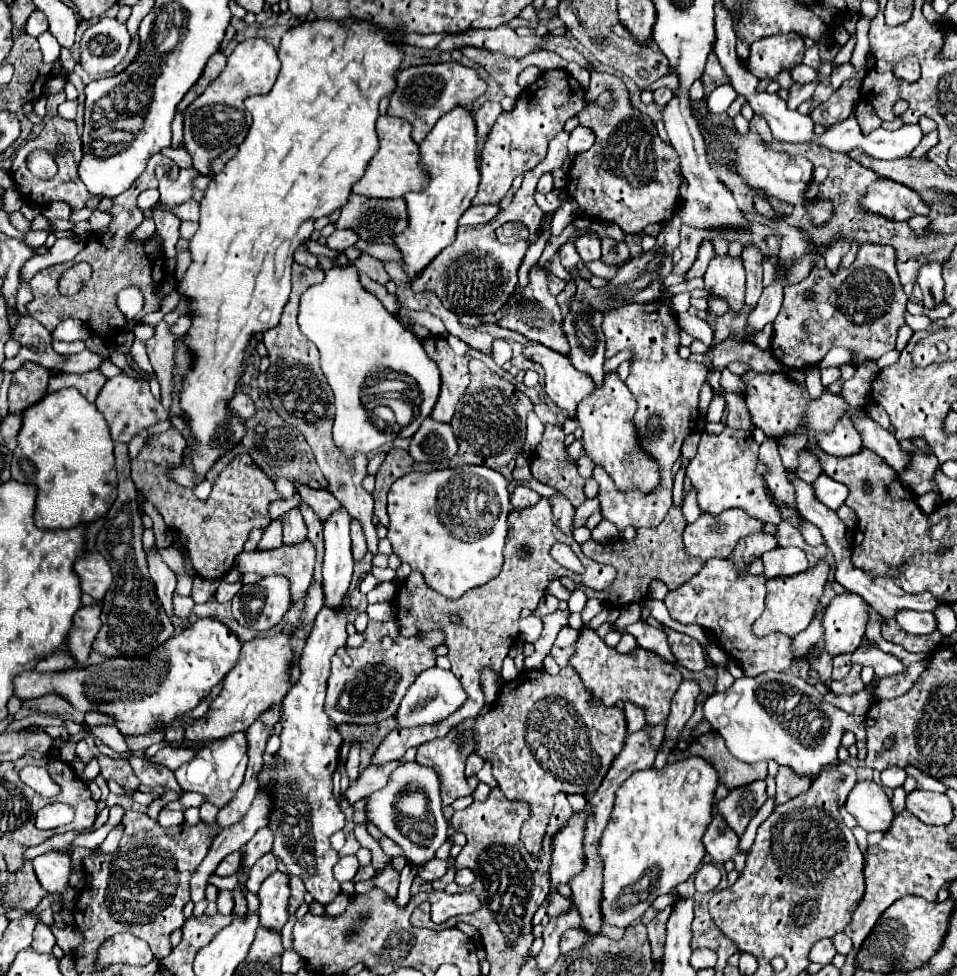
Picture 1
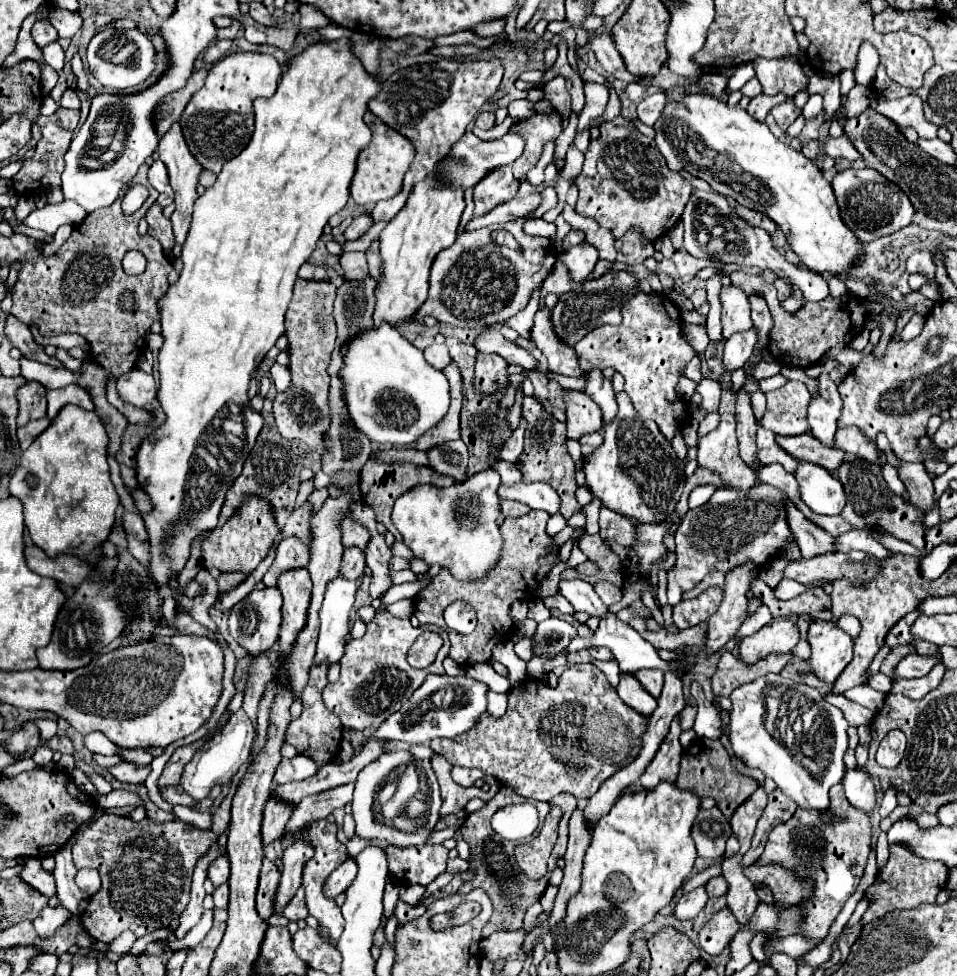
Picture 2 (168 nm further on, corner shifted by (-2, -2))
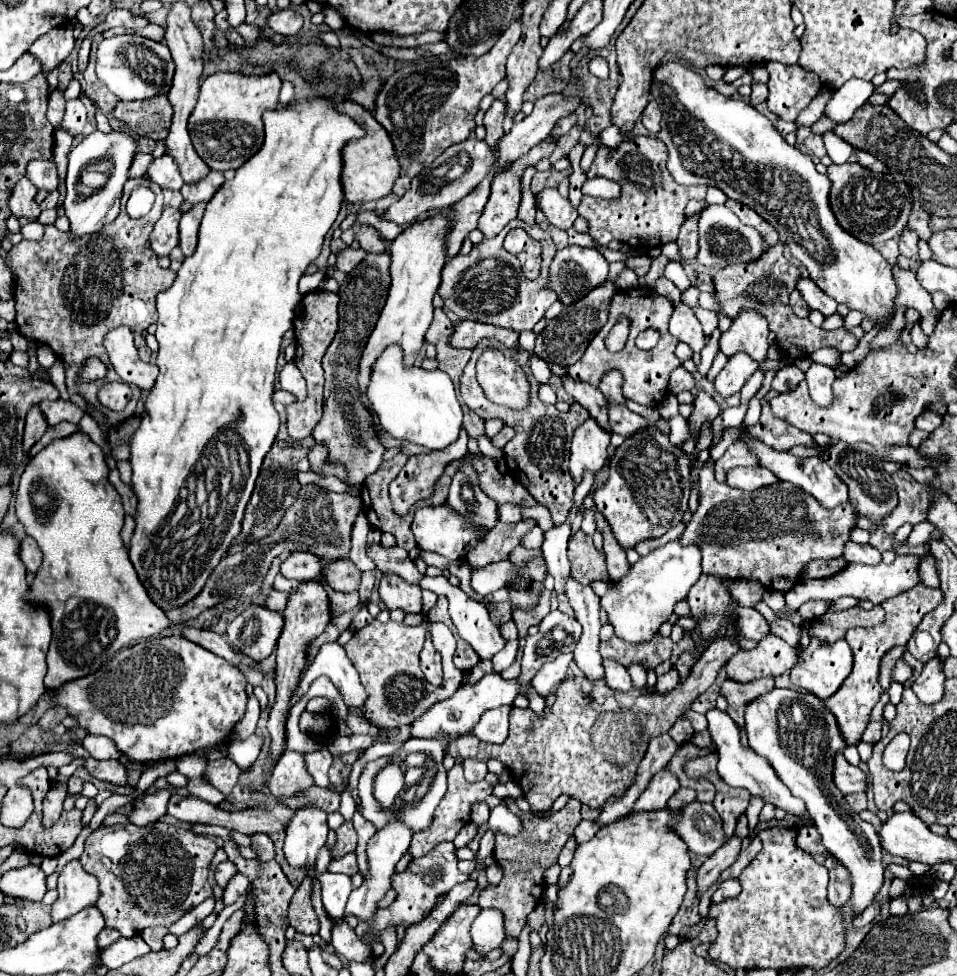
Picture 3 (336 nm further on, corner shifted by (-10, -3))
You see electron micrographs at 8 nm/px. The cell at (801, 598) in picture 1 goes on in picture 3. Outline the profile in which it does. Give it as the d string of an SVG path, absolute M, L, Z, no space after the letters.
M768 634L758 642L758 648L736 652L726 664L726 676L736 682L752 682L766 676L780 676L794 668L798 654L782 638Z

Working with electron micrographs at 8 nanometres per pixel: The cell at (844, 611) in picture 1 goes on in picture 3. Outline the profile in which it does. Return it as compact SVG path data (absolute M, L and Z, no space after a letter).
M814 638L810 642L810 646L800 654L798 664L790 670L790 682L800 690L818 696L820 700L826 700L842 686L842 682L846 680L850 670L852 670L852 650L848 646L848 642L838 640L834 644L824 644Z

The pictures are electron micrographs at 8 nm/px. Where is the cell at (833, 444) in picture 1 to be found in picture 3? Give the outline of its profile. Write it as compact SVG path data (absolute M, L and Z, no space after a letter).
M812 362L810 368L806 370L806 382L810 388L810 398L818 406L830 406L832 402L832 382L836 380L834 368L826 364Z

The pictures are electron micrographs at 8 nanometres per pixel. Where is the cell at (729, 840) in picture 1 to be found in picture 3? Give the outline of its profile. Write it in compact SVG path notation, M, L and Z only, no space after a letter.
M694 800L674 810L668 828L678 832L678 836L686 842L688 850L694 854L712 856L724 844L722 820L712 804Z

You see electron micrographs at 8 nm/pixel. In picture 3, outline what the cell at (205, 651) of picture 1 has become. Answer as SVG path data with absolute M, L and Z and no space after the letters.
M174 634L144 640L120 650L112 658L112 668L100 668L90 676L72 680L54 690L54 704L68 708L68 714L90 734L102 734L114 740L118 750L132 762L154 764L166 758L194 754L200 748L228 744L232 728L244 718L246 678L236 666L228 664L220 656L214 656L184 636Z

